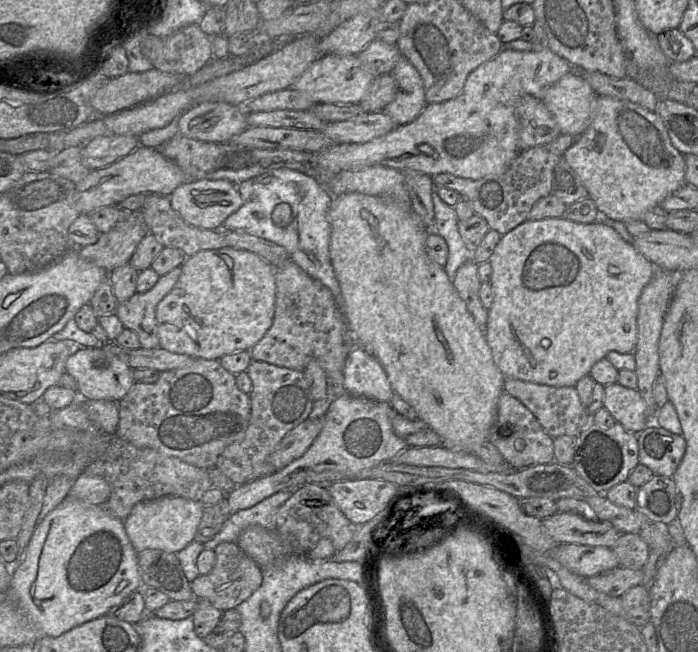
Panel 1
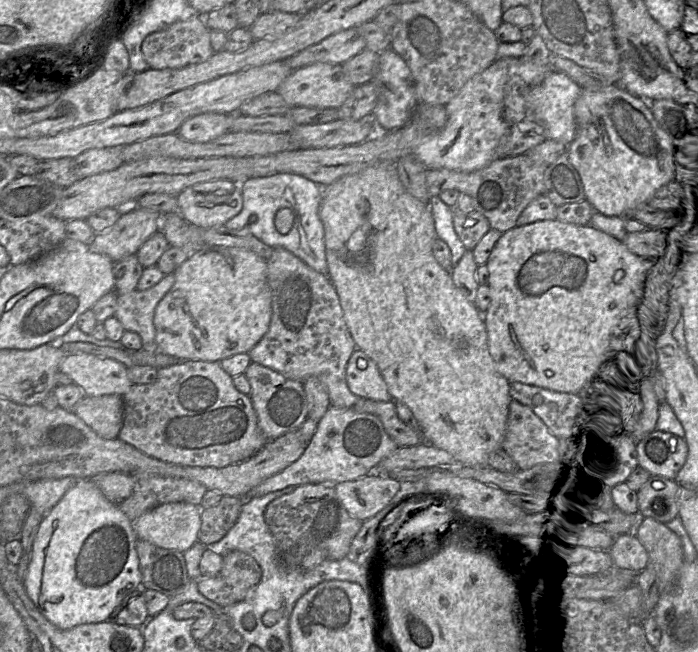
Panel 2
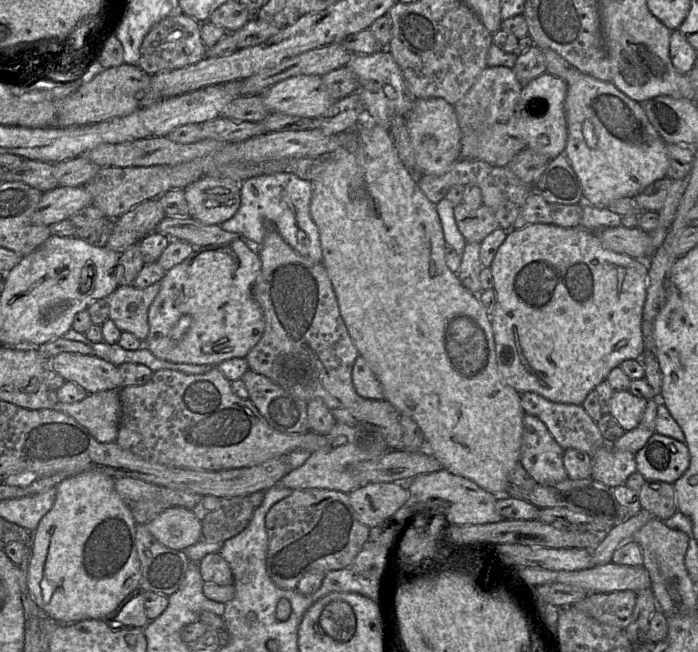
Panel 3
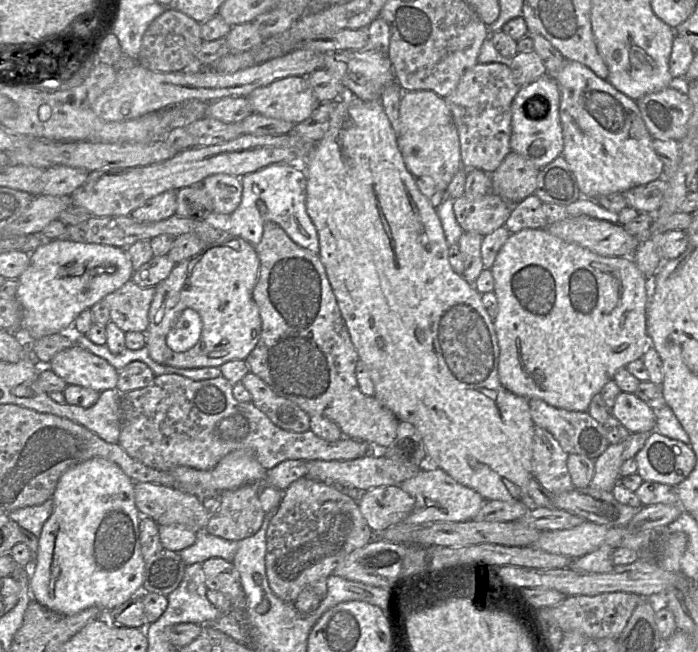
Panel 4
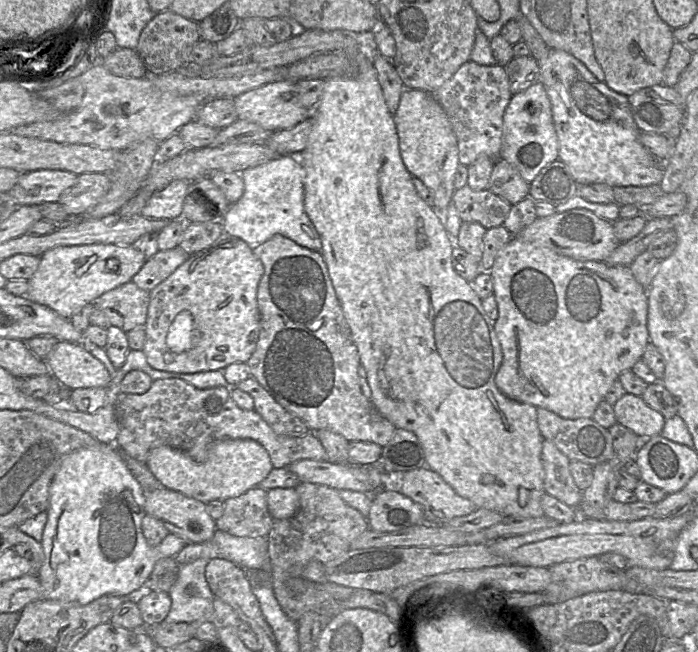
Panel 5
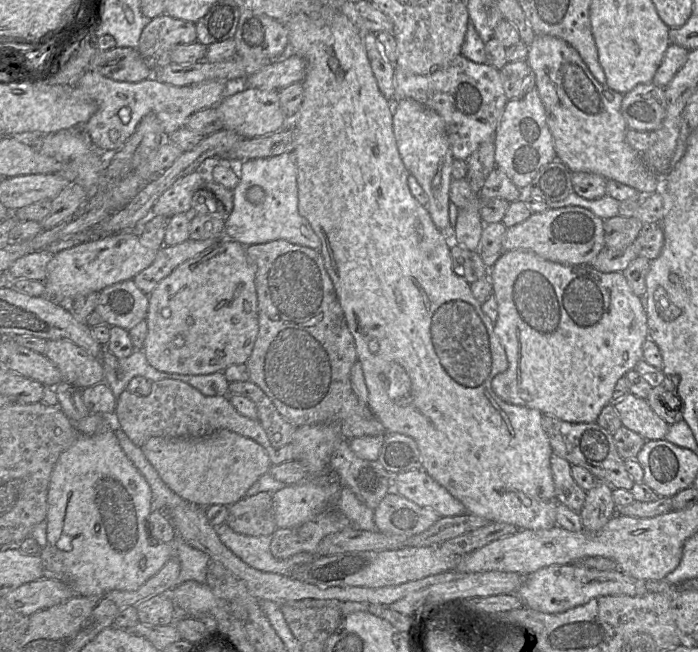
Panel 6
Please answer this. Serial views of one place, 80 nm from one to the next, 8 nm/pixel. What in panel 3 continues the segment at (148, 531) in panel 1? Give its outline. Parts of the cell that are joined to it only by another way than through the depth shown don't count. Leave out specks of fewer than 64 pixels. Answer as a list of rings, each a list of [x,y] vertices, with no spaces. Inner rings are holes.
[[[174,506],[165,509],[146,523],[148,531],[162,545],[182,551],[202,537],[199,510]]]

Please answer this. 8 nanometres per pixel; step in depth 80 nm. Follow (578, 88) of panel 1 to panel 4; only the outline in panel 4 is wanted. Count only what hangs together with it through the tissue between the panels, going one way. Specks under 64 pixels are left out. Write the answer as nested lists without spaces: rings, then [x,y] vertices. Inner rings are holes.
[[[549,73],[521,87],[512,102],[511,152],[530,161],[538,170],[554,161],[563,151],[564,140],[559,106],[560,91],[556,81]]]

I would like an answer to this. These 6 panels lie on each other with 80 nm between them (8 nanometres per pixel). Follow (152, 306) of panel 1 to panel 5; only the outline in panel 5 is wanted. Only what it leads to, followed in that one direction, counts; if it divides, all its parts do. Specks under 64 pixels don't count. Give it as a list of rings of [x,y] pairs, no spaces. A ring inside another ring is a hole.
[[[129,281],[110,291],[103,293],[96,301],[111,325],[124,332],[145,326],[150,292],[140,289],[133,281]]]

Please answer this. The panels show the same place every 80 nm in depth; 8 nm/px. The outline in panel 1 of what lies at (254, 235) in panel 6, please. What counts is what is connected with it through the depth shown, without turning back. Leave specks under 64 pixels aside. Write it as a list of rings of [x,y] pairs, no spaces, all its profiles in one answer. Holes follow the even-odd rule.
[[[289,168],[268,171],[236,186],[243,205],[223,222],[222,227],[243,230],[284,247],[293,262],[331,291],[341,310],[341,289],[329,252],[331,227],[328,212],[333,197],[327,189],[314,177]],[[280,203],[289,204],[292,210],[292,220],[286,227],[278,227],[272,220],[272,213]]]

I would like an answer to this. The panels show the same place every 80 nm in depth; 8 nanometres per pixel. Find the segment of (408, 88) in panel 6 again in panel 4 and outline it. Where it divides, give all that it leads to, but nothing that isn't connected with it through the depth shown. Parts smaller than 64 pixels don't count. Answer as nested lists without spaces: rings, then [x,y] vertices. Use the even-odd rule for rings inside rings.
[[[477,63],[464,72],[455,91],[444,98],[458,131],[462,170],[480,169],[491,174],[511,153],[511,106],[519,90],[520,87],[515,83],[512,71],[507,65],[502,63]]]

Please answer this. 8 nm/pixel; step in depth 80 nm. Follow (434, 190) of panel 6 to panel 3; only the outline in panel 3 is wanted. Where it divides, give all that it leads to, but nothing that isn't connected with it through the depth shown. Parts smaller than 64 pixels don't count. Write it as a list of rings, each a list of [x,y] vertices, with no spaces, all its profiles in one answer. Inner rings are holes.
[[[442,98],[415,99],[405,119],[415,154],[416,174],[441,175],[461,159],[462,132],[451,104]]]

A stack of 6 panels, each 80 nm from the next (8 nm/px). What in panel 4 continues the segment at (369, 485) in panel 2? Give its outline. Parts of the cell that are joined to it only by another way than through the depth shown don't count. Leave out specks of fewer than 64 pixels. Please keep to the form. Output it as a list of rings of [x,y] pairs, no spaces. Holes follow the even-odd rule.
[[[379,486],[363,492],[357,504],[369,528],[381,532],[403,522],[415,499],[399,486]]]

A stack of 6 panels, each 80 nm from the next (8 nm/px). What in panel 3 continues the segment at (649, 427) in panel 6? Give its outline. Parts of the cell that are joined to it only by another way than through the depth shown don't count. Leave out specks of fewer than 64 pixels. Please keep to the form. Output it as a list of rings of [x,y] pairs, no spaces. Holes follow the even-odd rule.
[[[629,390],[615,391],[611,398],[609,413],[625,431],[629,431],[641,422],[647,401],[632,394]]]

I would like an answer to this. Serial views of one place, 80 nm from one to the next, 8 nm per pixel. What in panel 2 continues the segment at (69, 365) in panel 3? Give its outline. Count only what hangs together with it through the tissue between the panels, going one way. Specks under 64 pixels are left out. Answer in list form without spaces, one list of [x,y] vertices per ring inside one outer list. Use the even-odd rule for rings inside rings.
[[[85,352],[67,353],[59,371],[69,376],[84,395],[90,397],[111,394],[122,397],[132,385],[122,363]]]

